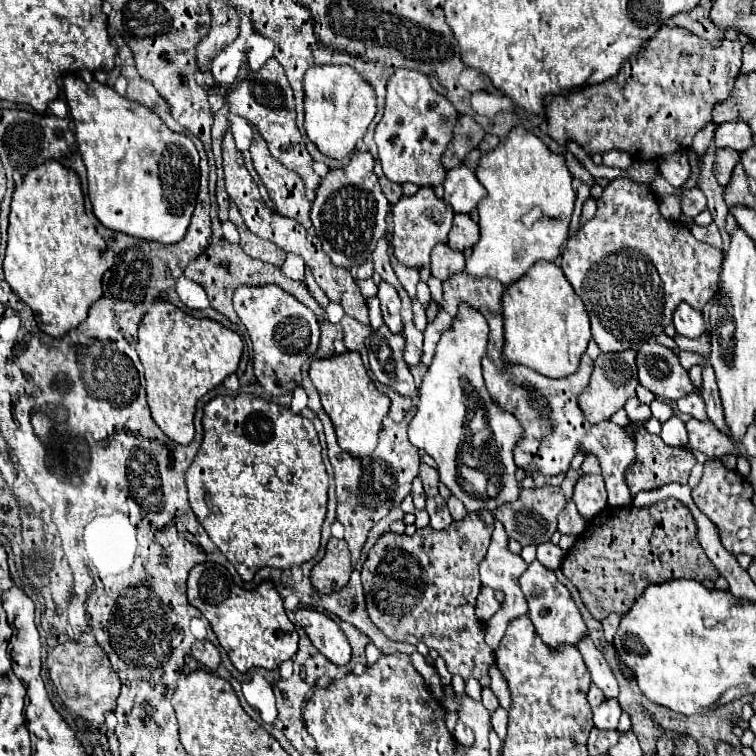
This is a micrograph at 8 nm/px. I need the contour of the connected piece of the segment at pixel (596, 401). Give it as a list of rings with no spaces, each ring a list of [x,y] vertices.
[[[625,350],[625,352],[617,352],[617,354],[601,354],[595,360],[591,382],[583,390],[583,394],[579,396],[579,406],[581,406],[581,410],[583,410],[583,414],[587,416],[589,422],[597,424],[605,418],[611,418],[619,408],[623,408],[627,398],[635,396],[635,388],[639,384],[637,382],[635,356],[637,356],[635,350]]]

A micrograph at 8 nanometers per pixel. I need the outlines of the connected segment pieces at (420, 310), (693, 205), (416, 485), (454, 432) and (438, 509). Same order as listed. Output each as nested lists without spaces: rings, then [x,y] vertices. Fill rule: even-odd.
[[[415,298],[413,300],[413,322],[415,322],[415,326],[419,328],[419,330],[425,330],[427,328],[427,314],[425,314],[425,308],[419,304],[419,300]]]
[[[693,188],[693,190],[683,194],[681,206],[683,206],[683,214],[695,218],[699,212],[703,212],[707,208],[707,198],[699,188]]]
[[[417,476],[413,480],[413,502],[415,502],[415,508],[417,510],[425,510],[425,492],[423,492],[423,486],[421,486],[421,478]]]
[[[459,302],[459,312],[453,318],[451,328],[443,332],[437,344],[433,364],[423,376],[423,384],[419,388],[419,406],[415,418],[409,424],[411,444],[423,448],[437,462],[441,482],[451,490],[457,500],[465,504],[469,512],[493,512],[497,506],[517,500],[521,492],[521,486],[515,476],[517,464],[513,460],[513,448],[517,440],[521,440],[523,426],[513,414],[501,410],[501,406],[497,406],[491,394],[487,392],[481,370],[481,358],[485,356],[487,342],[489,324],[485,316],[477,308],[471,308],[467,302]],[[467,382],[475,382],[475,392],[483,400],[483,408],[487,412],[489,428],[493,434],[491,440],[475,440],[467,428]]]
[[[441,496],[427,498],[427,512],[431,516],[431,526],[435,530],[445,530],[453,522],[453,518],[451,518],[451,514],[447,510],[447,504],[445,504],[445,500]]]

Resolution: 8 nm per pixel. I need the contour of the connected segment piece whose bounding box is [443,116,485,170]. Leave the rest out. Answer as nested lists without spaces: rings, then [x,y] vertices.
[[[459,116],[457,124],[455,124],[455,138],[453,138],[449,150],[445,150],[445,154],[443,154],[445,170],[461,166],[465,156],[471,150],[477,150],[479,144],[483,142],[483,138],[485,138],[483,128],[471,116]]]

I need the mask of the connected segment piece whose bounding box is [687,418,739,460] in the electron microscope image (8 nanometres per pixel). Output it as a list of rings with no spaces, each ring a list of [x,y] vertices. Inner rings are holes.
[[[691,418],[687,422],[687,432],[689,432],[689,448],[703,452],[707,458],[721,460],[721,456],[725,454],[739,454],[737,444],[721,430],[717,430],[713,422],[699,422]]]

